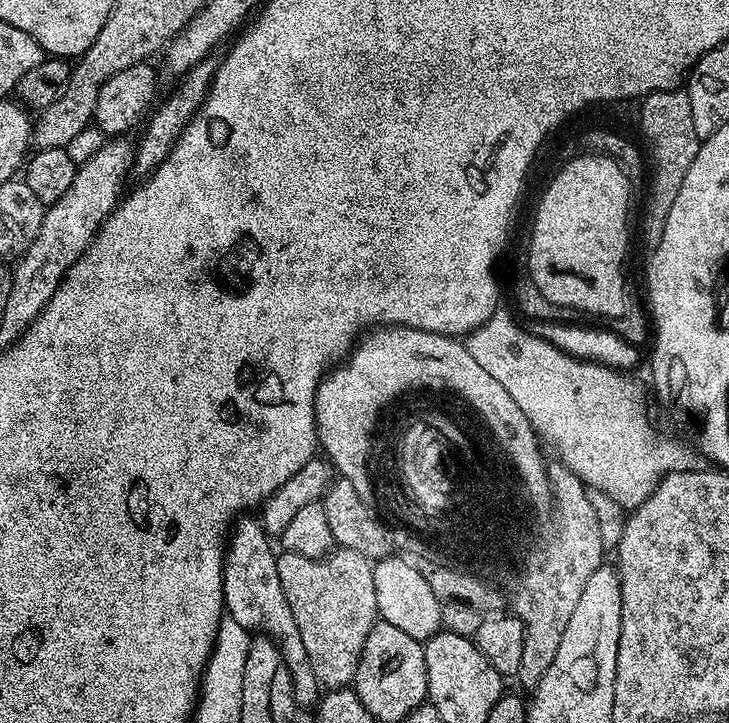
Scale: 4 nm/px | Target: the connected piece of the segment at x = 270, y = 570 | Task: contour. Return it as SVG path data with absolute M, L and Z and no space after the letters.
M245 514L237 519L226 544L224 554L224 607L227 615L238 626L252 634L267 636L280 646L280 653L292 675L294 699L297 705L315 705L322 695L322 685L306 658L306 645L298 634L298 622L290 614L290 602L282 594L278 582L277 553L272 552L273 541L255 515Z

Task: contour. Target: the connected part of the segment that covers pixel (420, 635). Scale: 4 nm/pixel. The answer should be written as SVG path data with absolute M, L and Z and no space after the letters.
M389 554L383 560L375 561L372 569L374 570L374 595L378 597L378 616L383 623L403 630L405 634L410 634L410 638L421 642L429 640L431 636L441 631L442 602L436 597L434 590L430 590L426 578L422 578L419 567L411 559L400 554Z

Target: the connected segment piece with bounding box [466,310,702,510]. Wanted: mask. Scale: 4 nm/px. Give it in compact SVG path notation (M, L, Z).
M504 310L496 311L486 323L478 326L473 332L468 333L466 343L470 350L470 355L474 357L474 362L478 362L478 366L482 366L482 370L487 370L506 389L506 394L510 394L510 398L514 398L514 402L518 402L518 406L522 409L522 414L526 414L526 418L532 423L537 433L545 441L548 439L560 451L561 457L559 456L559 459L562 461L564 467L569 468L578 479L584 481L589 489L595 490L597 488L602 495L609 496L614 503L621 504L622 507L628 508L627 510L635 510L639 504L646 502L646 498L650 498L650 494L660 485L660 479L667 472L691 472L701 467L701 457L691 447L688 447L689 449L682 448L680 445L675 444L670 437L656 432L651 418L648 417L648 408L644 405L643 390L634 381L627 380L627 375L621 374L614 368L604 367L603 364L592 363L591 360L577 359L572 355L568 355L562 349L554 347L550 342L529 332L527 327L520 326L519 328L512 321L513 313L511 311L509 312L504 312Z

